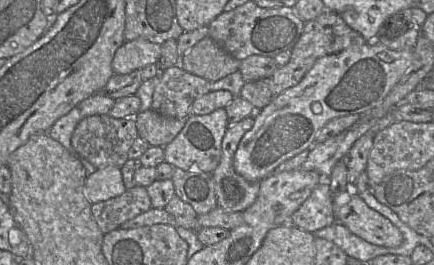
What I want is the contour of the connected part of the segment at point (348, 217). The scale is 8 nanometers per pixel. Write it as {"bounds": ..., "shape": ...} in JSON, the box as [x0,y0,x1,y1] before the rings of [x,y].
{"bounds":[332,192,403,248],"shape":[[[342,192],[332,197],[336,221],[344,225],[351,233],[376,246],[396,248],[403,242],[403,235],[387,218],[371,209],[357,193]]]}

